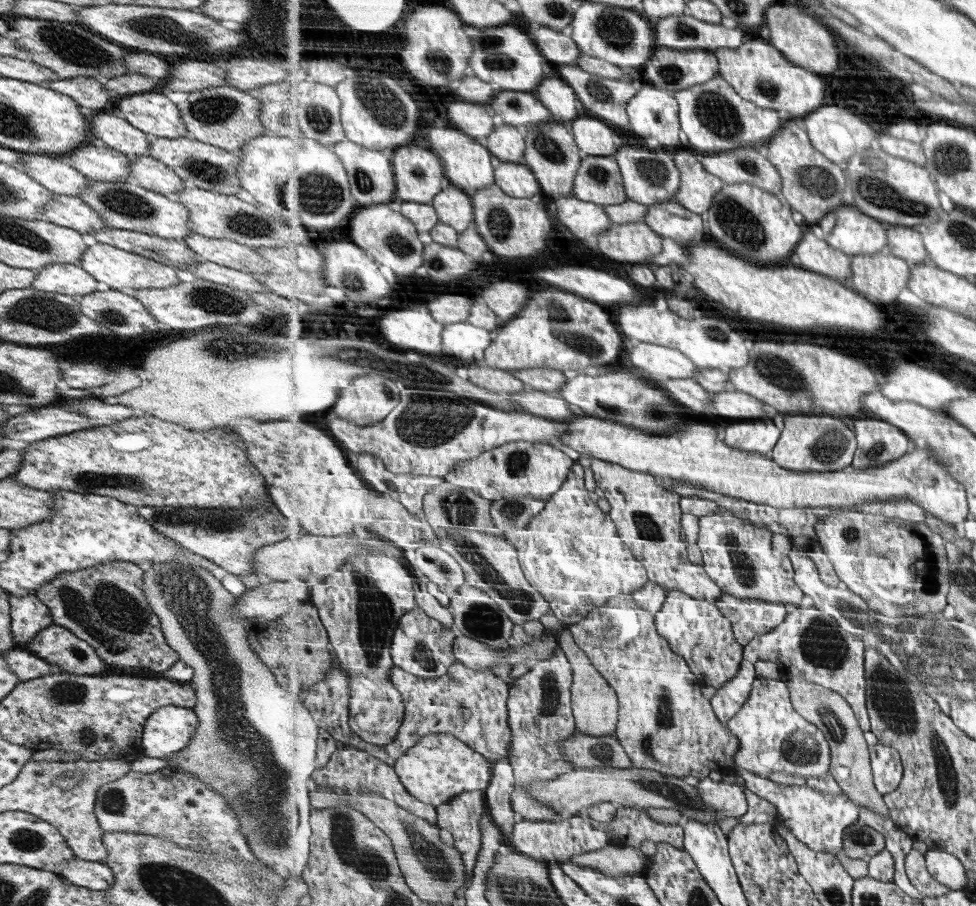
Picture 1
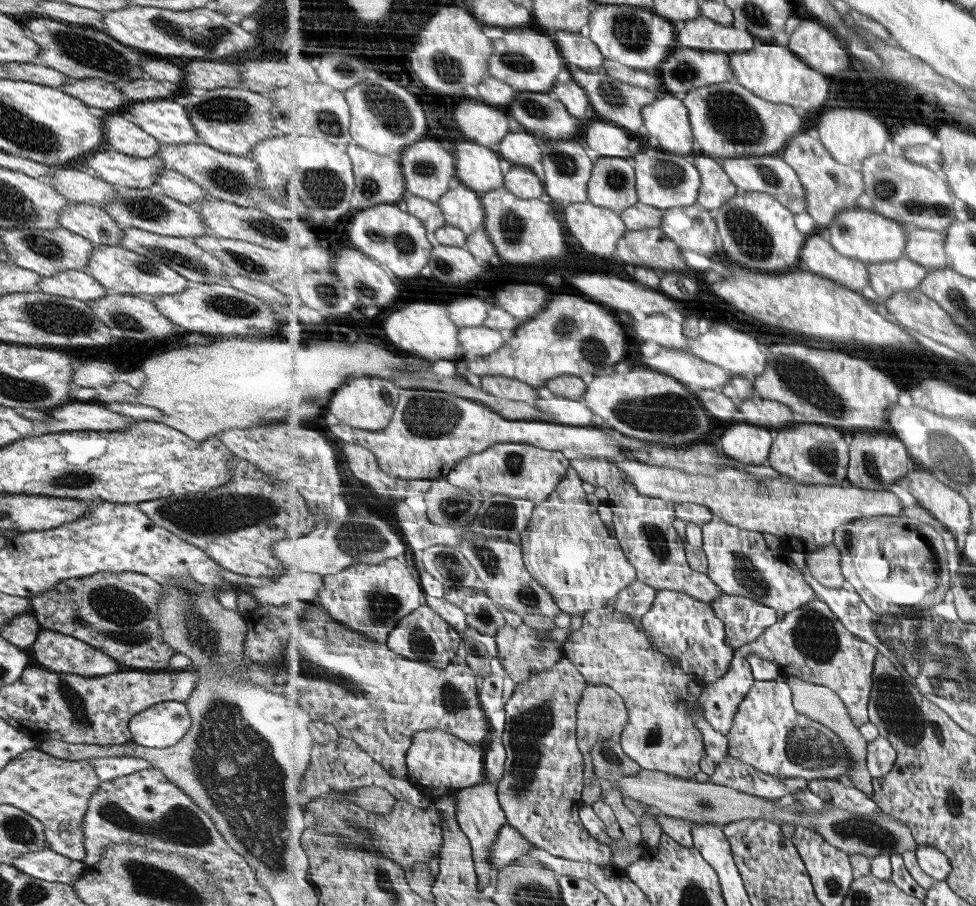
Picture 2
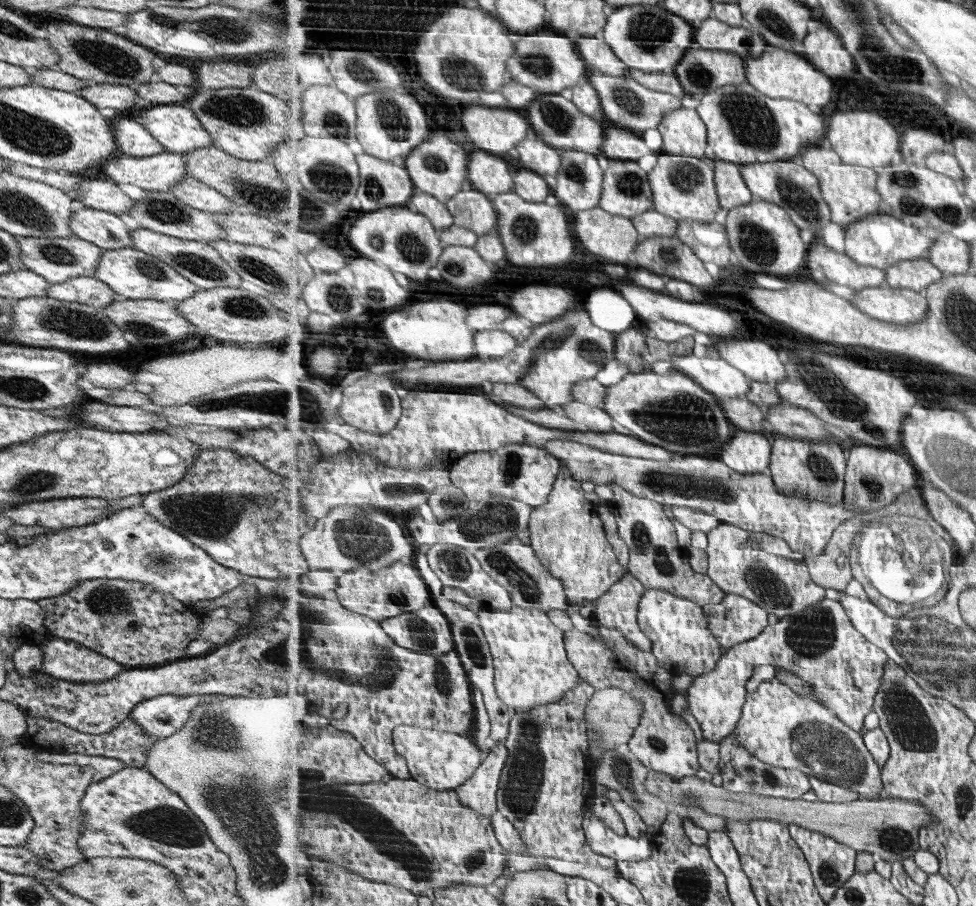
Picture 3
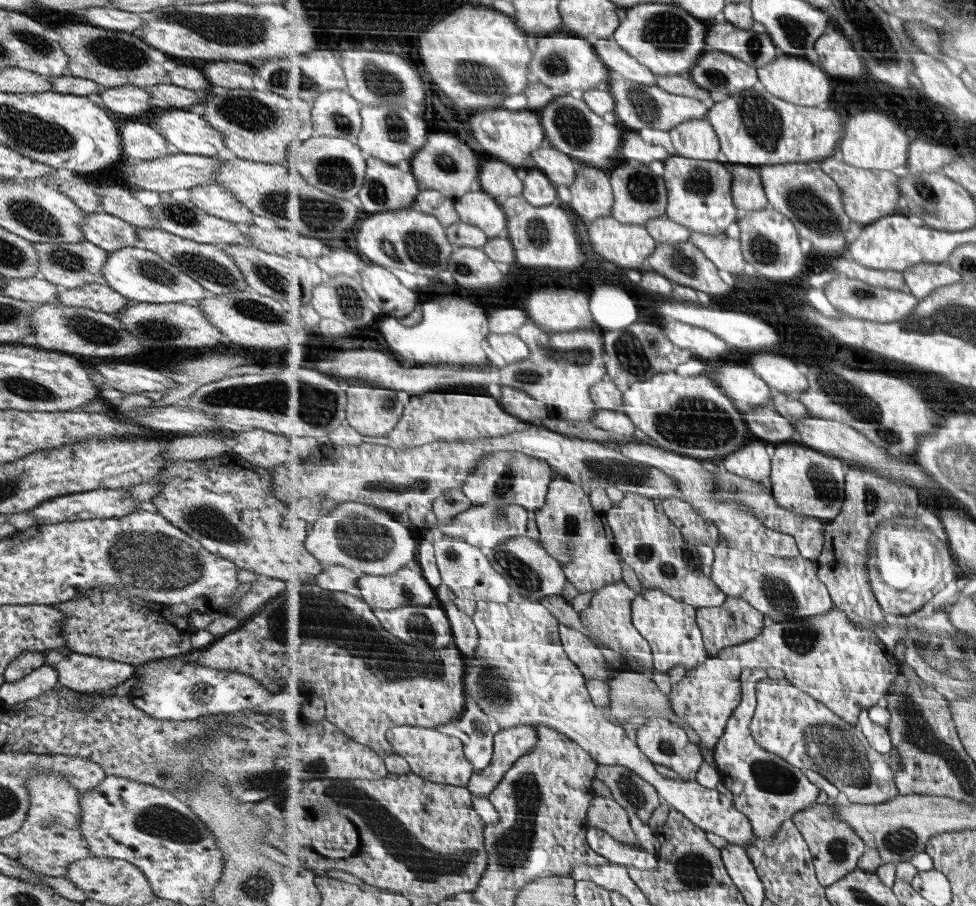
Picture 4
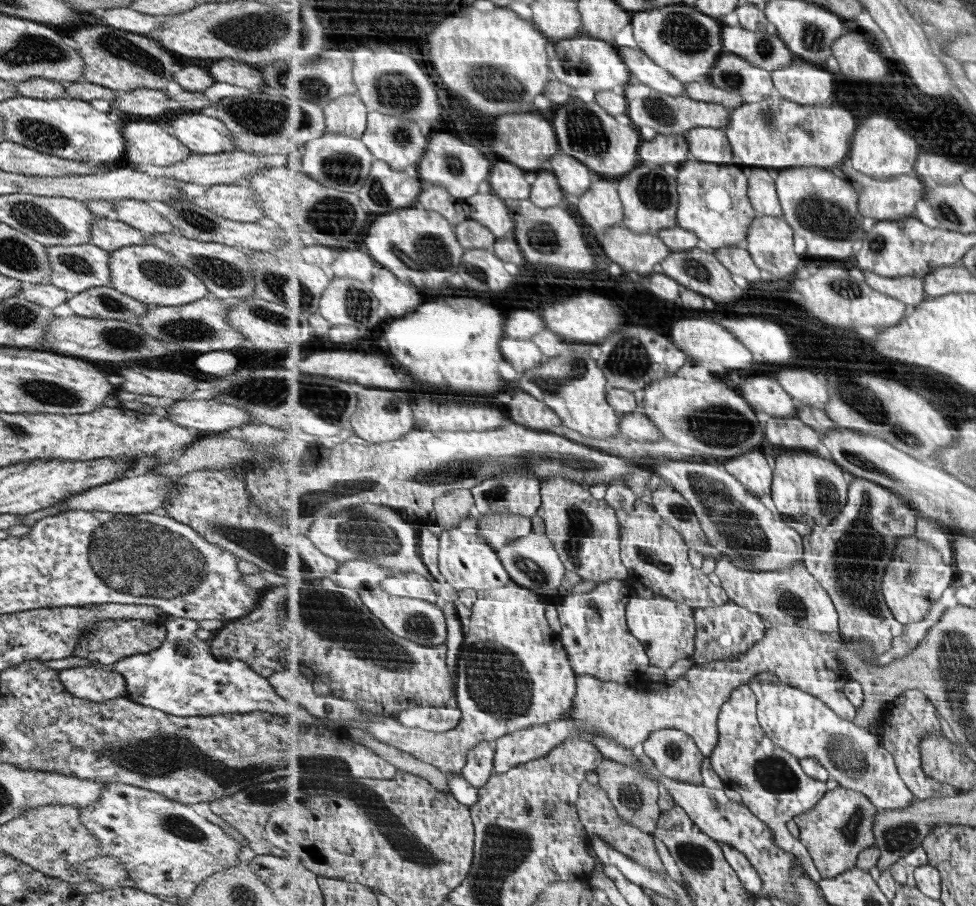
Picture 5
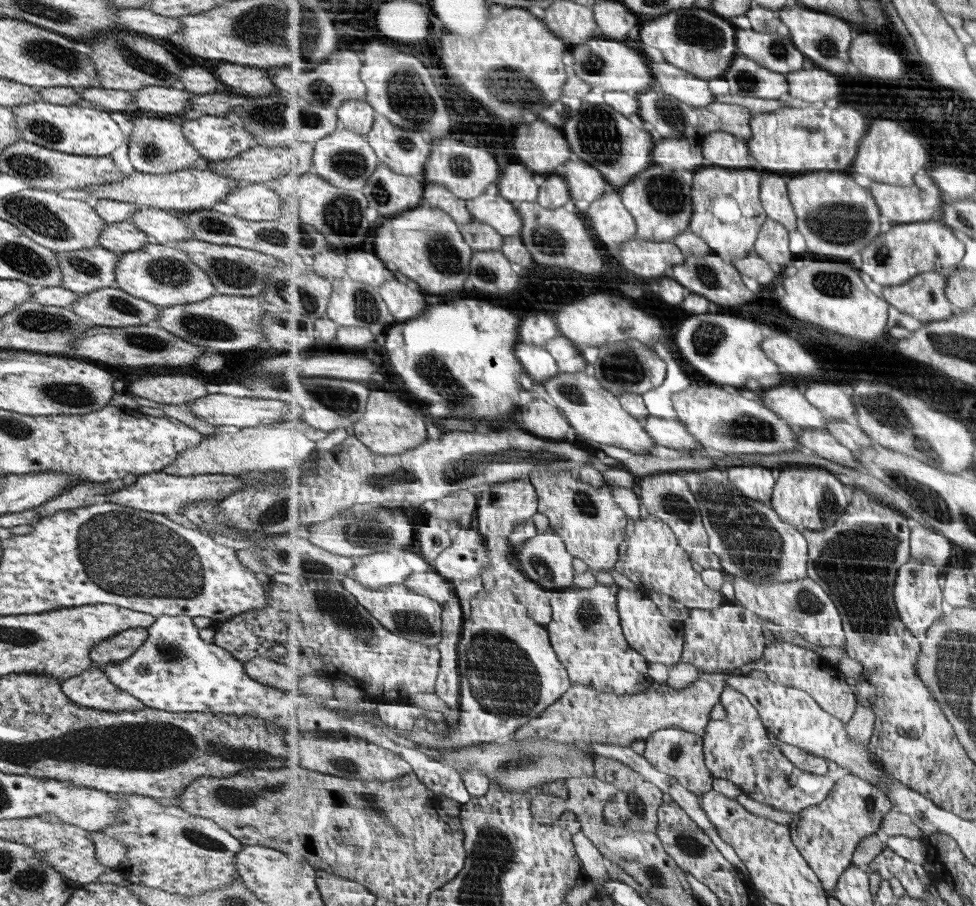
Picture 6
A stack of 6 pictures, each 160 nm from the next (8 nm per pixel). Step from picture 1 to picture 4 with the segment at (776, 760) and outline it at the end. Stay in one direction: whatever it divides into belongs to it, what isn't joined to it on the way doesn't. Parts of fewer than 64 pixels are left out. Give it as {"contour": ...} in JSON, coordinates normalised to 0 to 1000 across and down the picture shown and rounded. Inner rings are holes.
{"contour":[[[783,748],[776,754],[775,765],[777,777],[770,795],[770,809],[782,826],[796,831],[824,852],[829,849],[840,852],[861,871],[864,882],[871,886],[905,887],[922,876],[922,870],[918,866],[918,853],[911,842],[911,836],[894,826],[879,801],[866,797],[845,779],[846,777],[806,751]]]}

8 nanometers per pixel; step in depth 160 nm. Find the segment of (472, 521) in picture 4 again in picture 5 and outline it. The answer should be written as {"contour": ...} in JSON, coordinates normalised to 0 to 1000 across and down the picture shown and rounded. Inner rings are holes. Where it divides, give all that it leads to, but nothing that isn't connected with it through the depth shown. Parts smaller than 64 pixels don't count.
{"contour":[[[506,565],[490,572],[489,589],[508,607],[542,592],[546,587],[544,571],[525,565]]]}

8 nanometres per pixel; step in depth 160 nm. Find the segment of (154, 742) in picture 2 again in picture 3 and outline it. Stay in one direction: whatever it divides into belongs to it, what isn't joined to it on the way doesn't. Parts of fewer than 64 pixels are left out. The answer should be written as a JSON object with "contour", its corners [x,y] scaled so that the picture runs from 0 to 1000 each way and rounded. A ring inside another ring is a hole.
{"contour":[[[168,766],[144,773],[133,790],[147,808],[158,817],[179,810],[192,797],[196,785],[206,776],[214,776],[222,766],[176,767]]]}

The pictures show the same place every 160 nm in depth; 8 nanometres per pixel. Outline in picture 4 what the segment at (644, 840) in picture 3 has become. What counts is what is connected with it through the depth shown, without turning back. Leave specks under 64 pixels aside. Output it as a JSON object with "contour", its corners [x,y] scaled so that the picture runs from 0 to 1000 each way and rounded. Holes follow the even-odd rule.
{"contour":[[[602,913],[602,929],[610,940],[616,942],[616,945],[631,955],[650,956],[659,962],[674,959],[674,947],[671,943],[656,935],[634,930],[616,914]]]}

